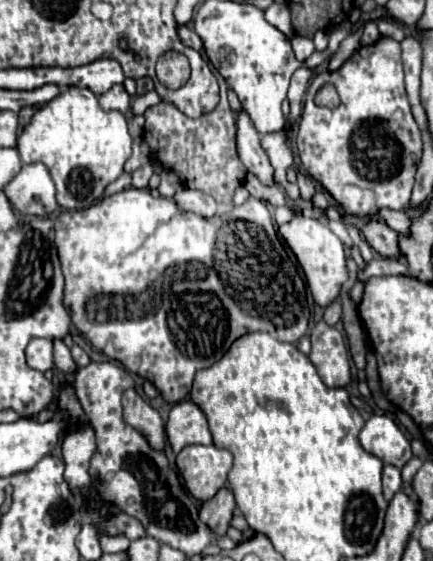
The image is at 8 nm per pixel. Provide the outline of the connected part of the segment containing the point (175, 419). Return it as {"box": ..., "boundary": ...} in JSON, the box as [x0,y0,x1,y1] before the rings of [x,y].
{"box":[166,401,212,453],"boundary":[[[180,401],[172,407],[166,423],[168,441],[174,453],[180,453],[186,445],[210,445],[212,435],[208,431],[208,421],[198,405],[192,401]]]}

